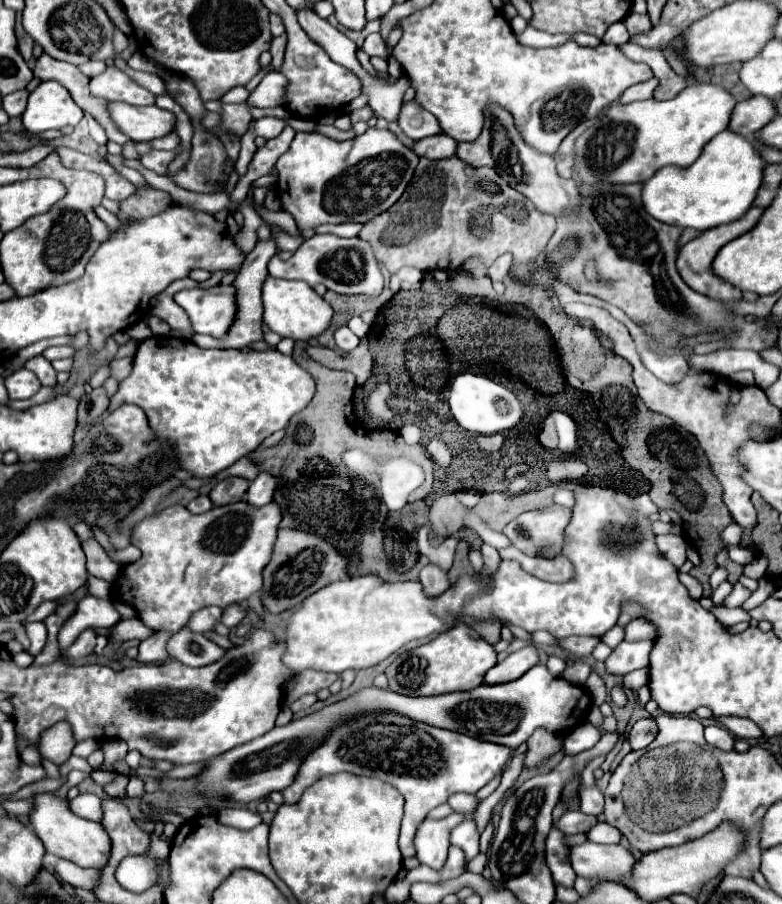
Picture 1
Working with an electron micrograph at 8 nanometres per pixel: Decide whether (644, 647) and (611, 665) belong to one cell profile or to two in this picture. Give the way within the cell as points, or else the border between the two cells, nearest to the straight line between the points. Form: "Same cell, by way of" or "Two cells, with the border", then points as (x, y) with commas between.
Same cell, by way of (624, 654)

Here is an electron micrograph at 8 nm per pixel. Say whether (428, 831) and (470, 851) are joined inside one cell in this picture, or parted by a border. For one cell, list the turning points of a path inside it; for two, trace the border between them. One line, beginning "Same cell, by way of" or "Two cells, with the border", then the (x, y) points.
Two cells, with the border (451, 844), (449, 842), (449, 834), (455, 826), (458, 826), (460, 825), (460, 823), (463, 823), (465, 821), (465, 816)

